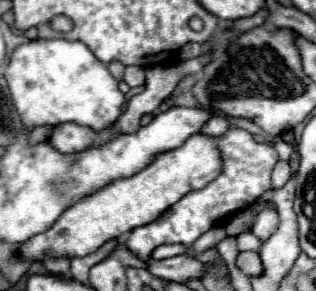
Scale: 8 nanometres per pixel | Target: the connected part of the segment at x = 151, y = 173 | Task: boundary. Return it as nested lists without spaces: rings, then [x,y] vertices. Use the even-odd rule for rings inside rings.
[[[204,133],[192,135],[182,147],[158,153],[150,165],[146,165],[132,177],[116,179],[110,185],[70,205],[48,231],[28,239],[22,245],[22,255],[34,261],[42,261],[42,255],[46,255],[46,251],[58,257],[90,255],[106,241],[118,239],[120,235],[130,233],[134,227],[152,223],[162,215],[162,211],[166,211],[166,207],[180,201],[186,193],[204,189],[208,183],[212,183],[222,173],[222,169],[224,159],[218,147],[218,139]]]

